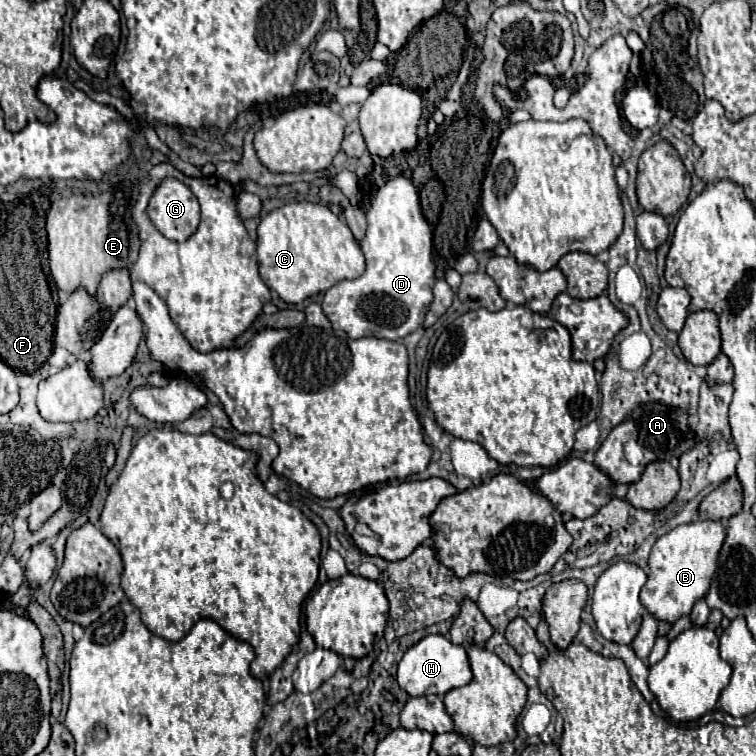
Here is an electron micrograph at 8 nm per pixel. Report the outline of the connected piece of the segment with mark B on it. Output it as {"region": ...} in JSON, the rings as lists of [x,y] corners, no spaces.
{"region":[[[696,521],[678,525],[664,537],[660,537],[650,553],[650,575],[642,587],[644,607],[660,621],[674,623],[678,617],[688,615],[698,597],[704,597],[710,589],[710,579],[716,571],[718,553],[724,545],[726,529],[722,521]]]}

